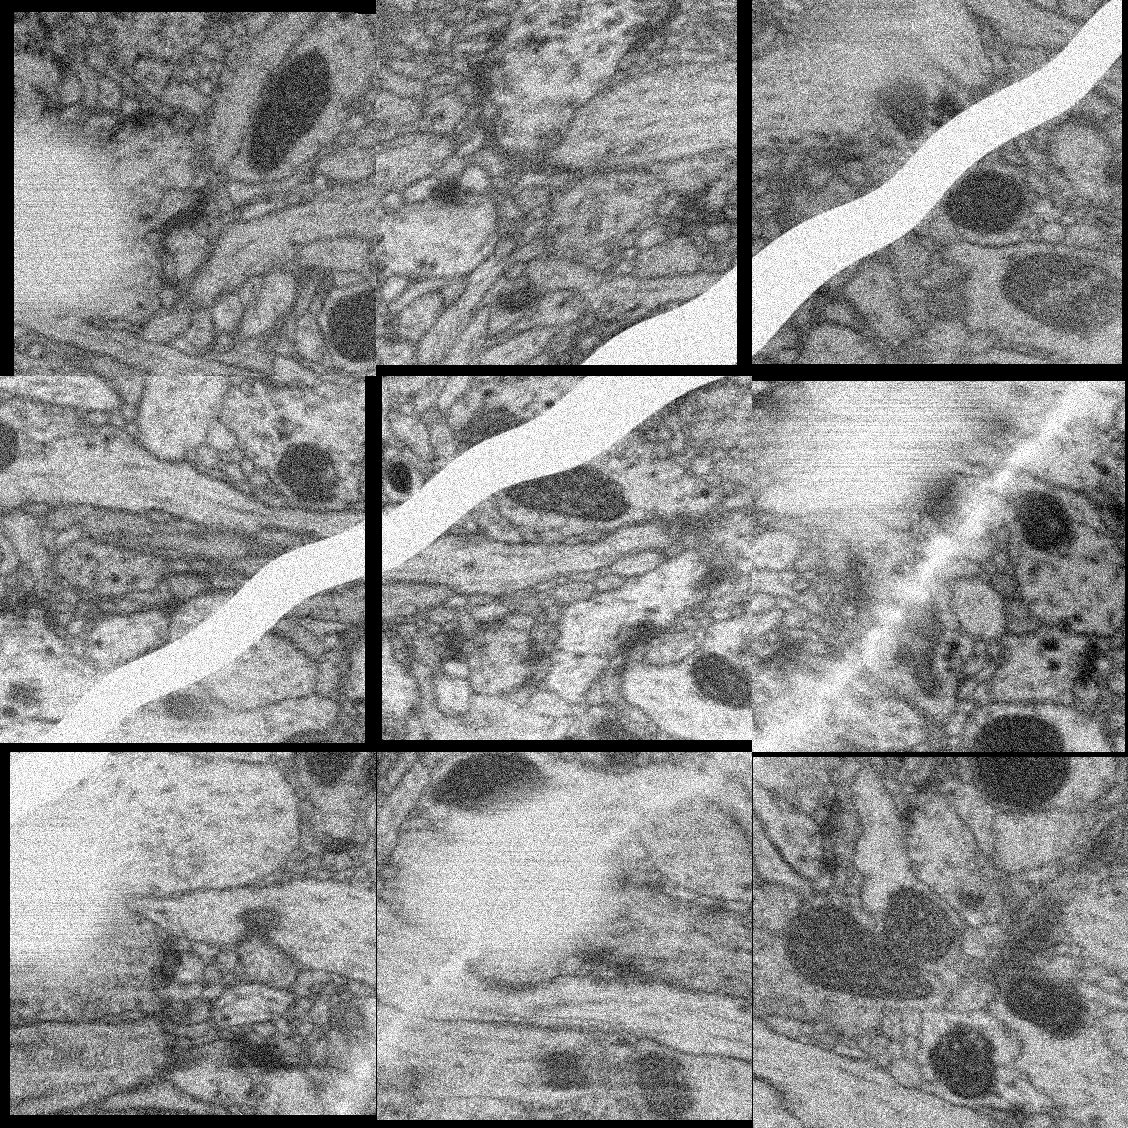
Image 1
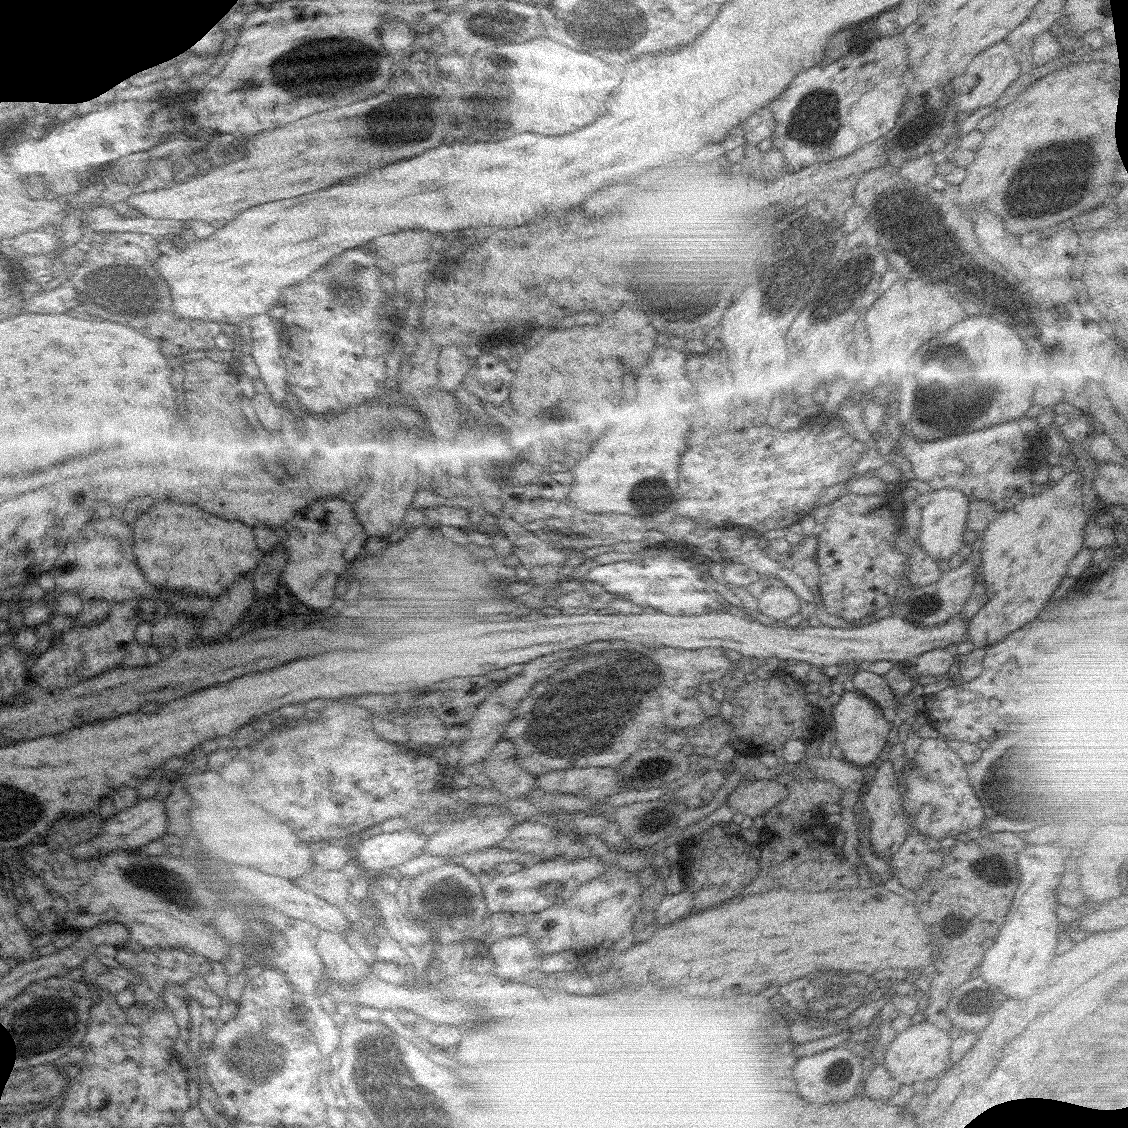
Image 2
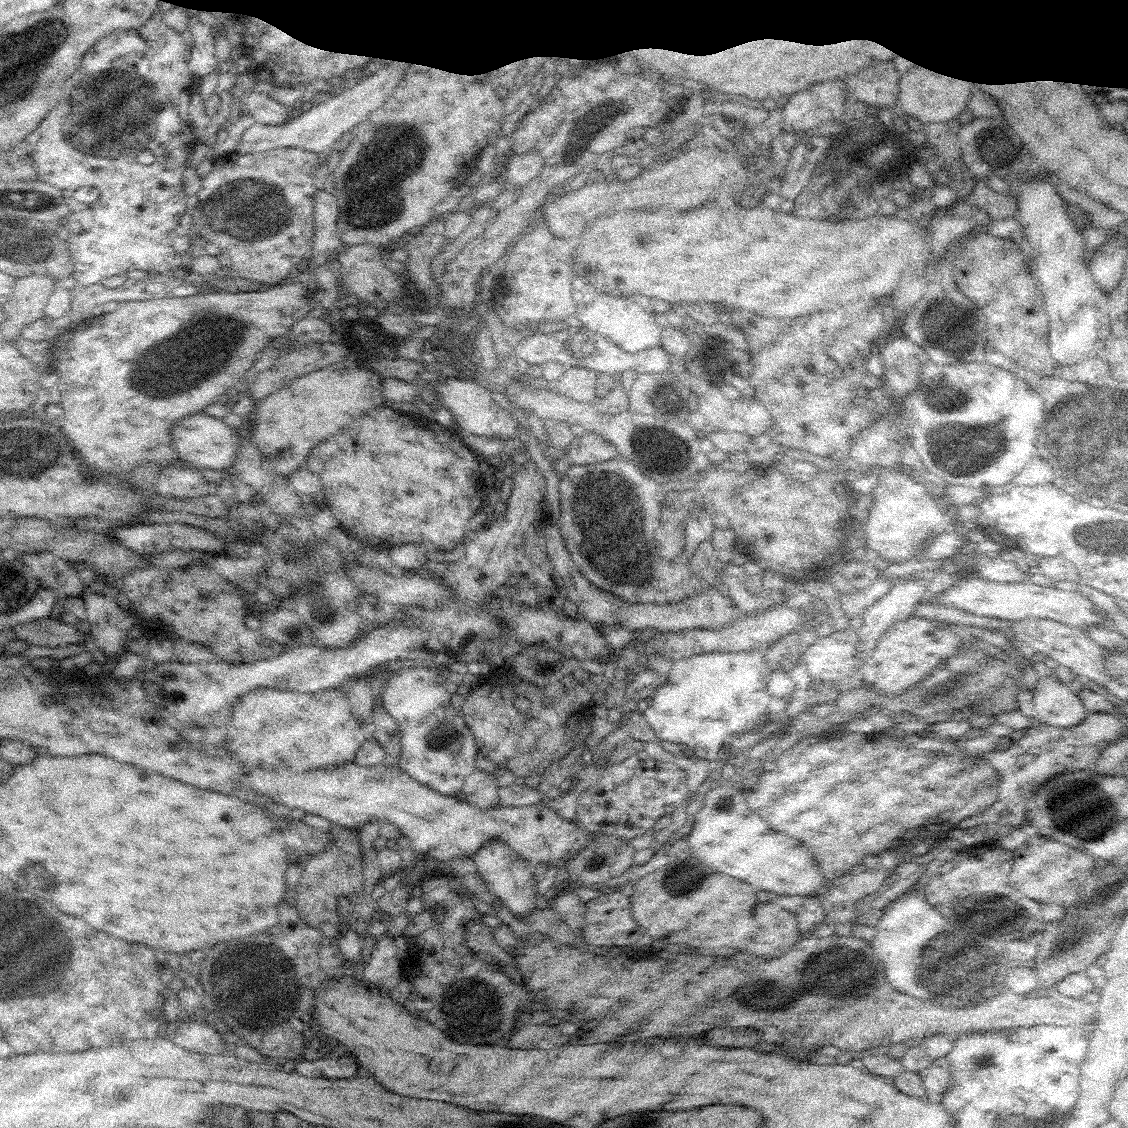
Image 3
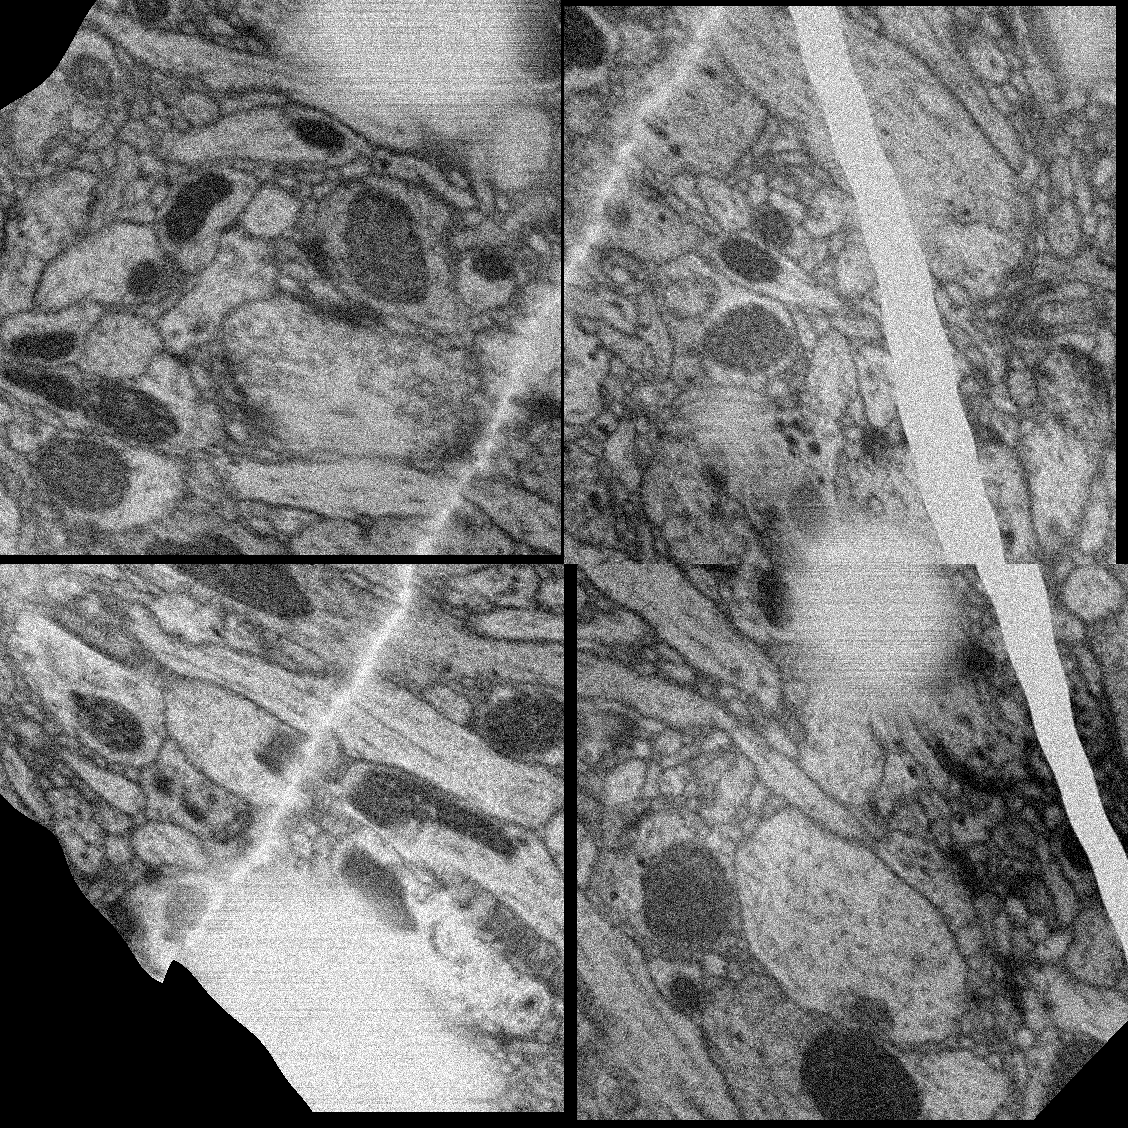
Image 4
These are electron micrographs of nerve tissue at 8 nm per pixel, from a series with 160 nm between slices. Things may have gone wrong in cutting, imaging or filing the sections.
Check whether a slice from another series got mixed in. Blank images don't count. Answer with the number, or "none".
none

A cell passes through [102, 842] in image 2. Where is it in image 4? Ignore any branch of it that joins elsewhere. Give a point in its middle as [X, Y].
[1090, 593]

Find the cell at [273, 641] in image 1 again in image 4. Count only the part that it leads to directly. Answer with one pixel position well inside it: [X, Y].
[843, 754]

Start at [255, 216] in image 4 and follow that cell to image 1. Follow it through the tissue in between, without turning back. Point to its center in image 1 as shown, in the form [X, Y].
[979, 609]

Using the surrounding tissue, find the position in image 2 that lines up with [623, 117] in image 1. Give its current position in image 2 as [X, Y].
[731, 952]

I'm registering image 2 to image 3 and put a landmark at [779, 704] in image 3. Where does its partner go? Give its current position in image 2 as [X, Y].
[740, 572]

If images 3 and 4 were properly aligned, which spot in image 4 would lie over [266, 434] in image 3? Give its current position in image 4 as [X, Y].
[1057, 563]

